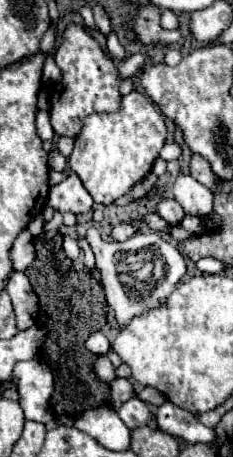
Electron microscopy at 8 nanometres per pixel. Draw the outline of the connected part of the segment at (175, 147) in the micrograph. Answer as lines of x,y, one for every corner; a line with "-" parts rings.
171,142
171,144
165,144
163,146
163,150
161,150
161,158
165,160
165,162
171,162
171,160
177,160
179,156
181,156
181,144
177,144
177,142

